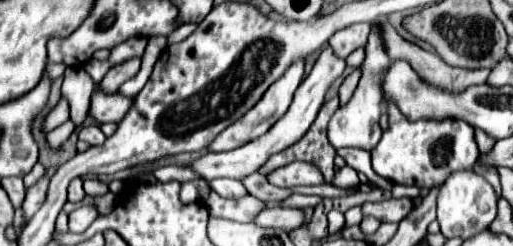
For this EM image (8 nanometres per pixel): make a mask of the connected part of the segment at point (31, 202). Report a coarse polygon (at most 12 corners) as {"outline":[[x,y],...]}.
{"outline":[[48,169],[48,175],[26,191],[22,203],[26,223],[42,207],[50,177],[56,171]]}

